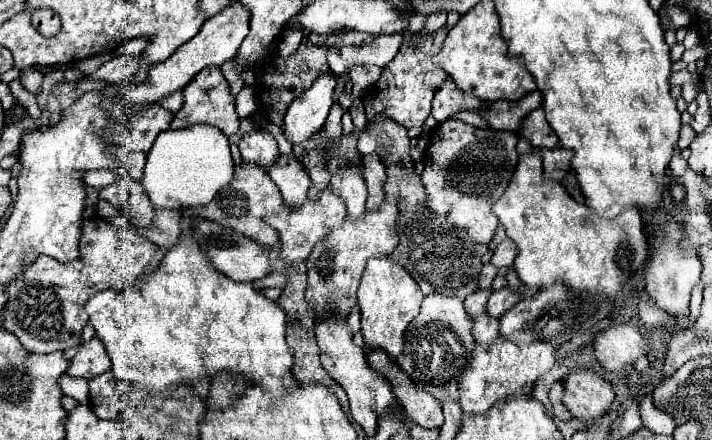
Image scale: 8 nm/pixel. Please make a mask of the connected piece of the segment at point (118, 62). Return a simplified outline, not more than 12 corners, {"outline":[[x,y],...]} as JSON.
{"outline":[[142,53],[118,55],[90,79],[118,83],[138,73]]}

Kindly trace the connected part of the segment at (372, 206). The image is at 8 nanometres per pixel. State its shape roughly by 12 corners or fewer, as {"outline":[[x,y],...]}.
{"outline":[[378,155],[362,157],[368,189],[366,209],[376,211],[384,199],[386,167]]}

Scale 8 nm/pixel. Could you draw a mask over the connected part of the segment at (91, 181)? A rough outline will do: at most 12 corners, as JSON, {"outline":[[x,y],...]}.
{"outline":[[88,171],[86,185],[104,189],[120,179],[112,171]]}

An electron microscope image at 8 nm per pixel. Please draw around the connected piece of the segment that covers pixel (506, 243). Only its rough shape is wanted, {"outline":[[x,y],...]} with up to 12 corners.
{"outline":[[504,239],[494,255],[492,263],[510,267],[516,255],[516,245]]}

